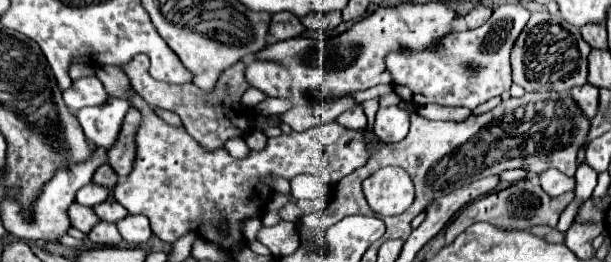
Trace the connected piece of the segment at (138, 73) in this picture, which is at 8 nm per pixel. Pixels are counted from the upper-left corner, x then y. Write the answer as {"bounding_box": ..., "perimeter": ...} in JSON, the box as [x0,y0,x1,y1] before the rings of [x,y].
{"bounding_box":[122,54,252,150],"perimeter":[[[138,54],[128,66],[122,66],[122,70],[128,74],[134,90],[146,102],[154,102],[154,106],[158,106],[158,108],[176,112],[188,134],[194,140],[198,140],[202,146],[206,146],[206,150],[220,148],[220,146],[224,146],[224,142],[228,138],[244,136],[248,132],[248,118],[250,118],[252,112],[248,108],[244,108],[242,102],[240,102],[242,92],[248,88],[246,82],[244,82],[244,66],[246,66],[244,62],[230,66],[220,76],[212,94],[204,94],[194,84],[176,86],[176,84],[168,84],[168,82],[158,82],[158,80],[148,76],[148,64],[150,64],[150,58],[146,54]]]}

